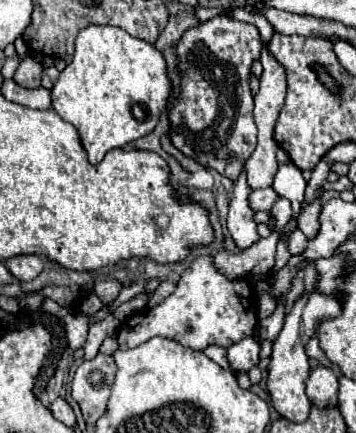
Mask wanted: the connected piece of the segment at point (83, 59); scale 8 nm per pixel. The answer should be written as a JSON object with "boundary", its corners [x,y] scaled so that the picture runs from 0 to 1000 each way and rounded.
{"boundary":[[[247,60],[225,69],[213,88],[208,134],[169,166],[169,180],[140,208],[140,217],[146,217],[146,249],[169,263],[174,277],[197,282],[219,300],[225,328],[247,356],[253,379],[275,379],[303,346],[343,342],[348,333],[365,333],[433,300],[449,259],[466,245],[466,226],[478,217],[478,189],[466,180],[466,143],[427,102],[365,83],[343,65]]]}

